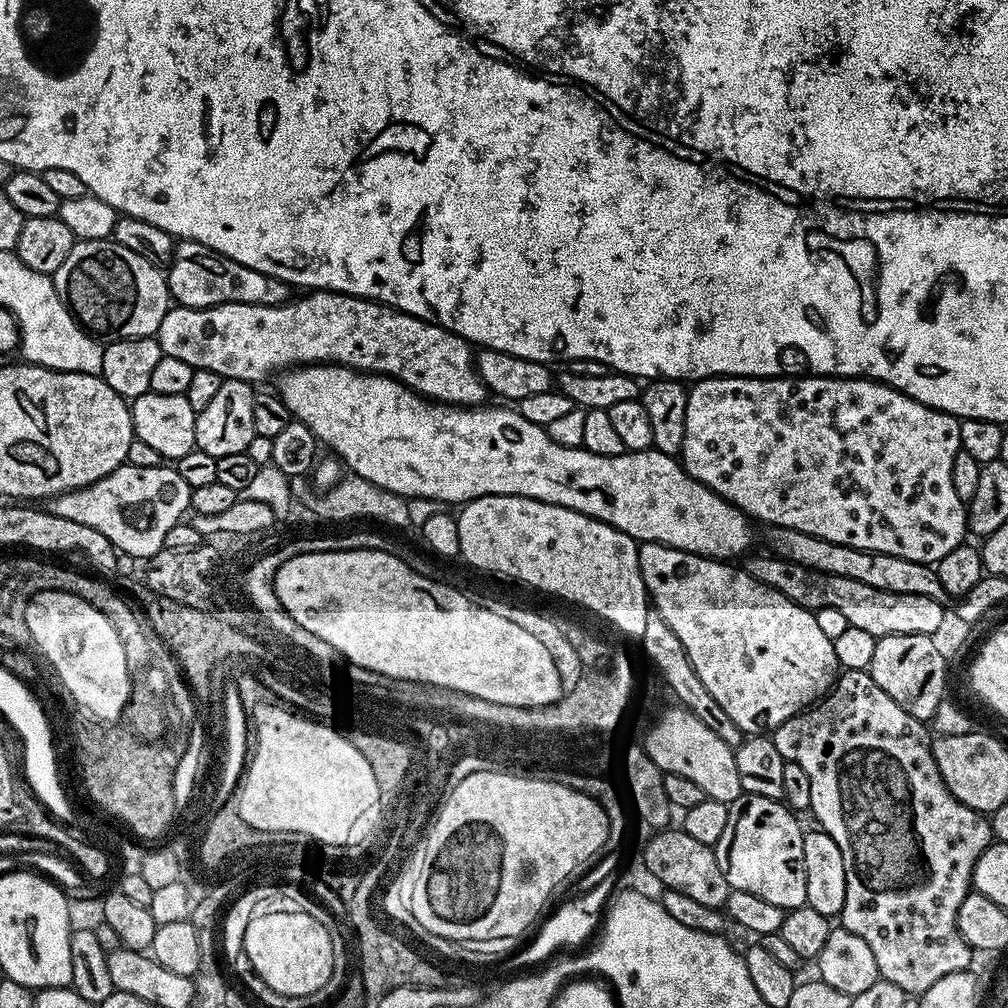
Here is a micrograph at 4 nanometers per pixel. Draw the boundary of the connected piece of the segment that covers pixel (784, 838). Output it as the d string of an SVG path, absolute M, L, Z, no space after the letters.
M748 796L743 801L744 809L740 813L735 813L734 823L730 828L730 838L732 841L728 844L728 860L726 856L726 863L724 864L724 873L728 879L729 889L732 890L746 890L746 894L758 894L758 898L766 898L766 902L774 902L774 906L791 910L793 908L803 908L807 905L808 899L806 898L806 866L804 865L804 833L805 829L800 828L797 817L794 815L791 808L787 804L775 800L774 798L766 798L765 796Z

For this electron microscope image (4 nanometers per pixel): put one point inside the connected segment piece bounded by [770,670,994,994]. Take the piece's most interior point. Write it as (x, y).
(910, 848)

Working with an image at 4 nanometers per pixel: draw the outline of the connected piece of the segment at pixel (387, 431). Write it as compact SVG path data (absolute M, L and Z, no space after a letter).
M305 364L287 369L279 380L280 400L286 402L293 417L301 420L323 447L325 444L333 448L337 452L333 453L347 467L349 464L355 475L396 495L434 499L444 506L460 506L483 496L525 496L606 522L640 544L665 544L725 562L735 561L735 556L743 557L752 544L753 525L744 511L692 479L677 457L655 450L603 456L587 452L582 446L562 446L548 436L547 427L526 422L515 407L437 404L392 376L358 372L344 364Z

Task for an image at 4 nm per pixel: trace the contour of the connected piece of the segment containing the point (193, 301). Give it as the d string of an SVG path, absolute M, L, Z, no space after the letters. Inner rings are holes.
M180 240L166 268L168 295L182 308L213 308L219 304L287 304L290 286L285 280L250 270L222 254L212 252L196 240Z

